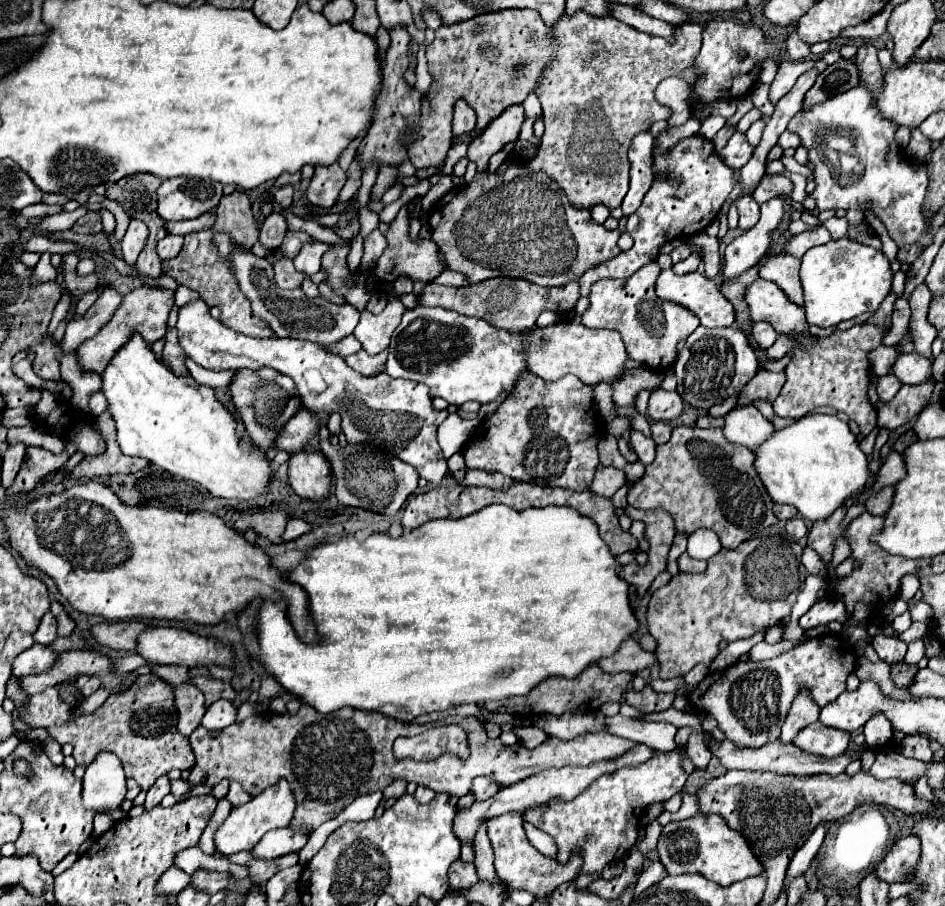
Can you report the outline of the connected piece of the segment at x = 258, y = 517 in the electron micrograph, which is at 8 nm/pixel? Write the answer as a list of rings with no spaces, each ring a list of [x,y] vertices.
[[[262,511],[262,513],[244,515],[234,525],[238,533],[244,533],[246,529],[254,529],[258,535],[268,537],[272,543],[280,543],[286,523],[288,523],[288,517],[282,511]]]

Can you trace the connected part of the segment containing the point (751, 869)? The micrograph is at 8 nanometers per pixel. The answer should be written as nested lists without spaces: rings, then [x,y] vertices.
[[[696,813],[690,819],[668,823],[658,839],[658,857],[668,875],[702,873],[722,887],[762,873],[762,865],[754,857],[746,839],[738,831],[730,829],[720,815]]]

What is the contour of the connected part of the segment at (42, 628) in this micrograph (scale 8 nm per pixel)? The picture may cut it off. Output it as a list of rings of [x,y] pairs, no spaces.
[[[48,611],[48,613],[42,617],[42,621],[40,621],[40,625],[38,625],[36,633],[34,633],[34,641],[40,643],[40,645],[50,645],[54,639],[56,639],[56,619],[54,619],[54,615]]]

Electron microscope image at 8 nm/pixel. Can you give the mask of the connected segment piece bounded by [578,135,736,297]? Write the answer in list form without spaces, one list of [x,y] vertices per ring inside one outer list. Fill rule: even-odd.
[[[692,135],[688,139],[682,139],[670,153],[656,155],[654,157],[654,171],[670,171],[670,181],[654,179],[652,189],[646,193],[642,205],[636,213],[628,217],[626,231],[634,239],[634,247],[630,251],[622,251],[618,257],[608,259],[592,269],[588,269],[580,279],[580,295],[588,297],[590,287],[598,279],[626,279],[632,273],[636,273],[642,265],[654,261],[658,257],[658,249],[676,237],[686,239],[694,233],[704,231],[706,225],[710,225],[716,219],[716,213],[720,211],[722,203],[726,201],[728,193],[732,191],[736,179],[730,167],[726,167],[714,149],[714,143],[706,137]]]

